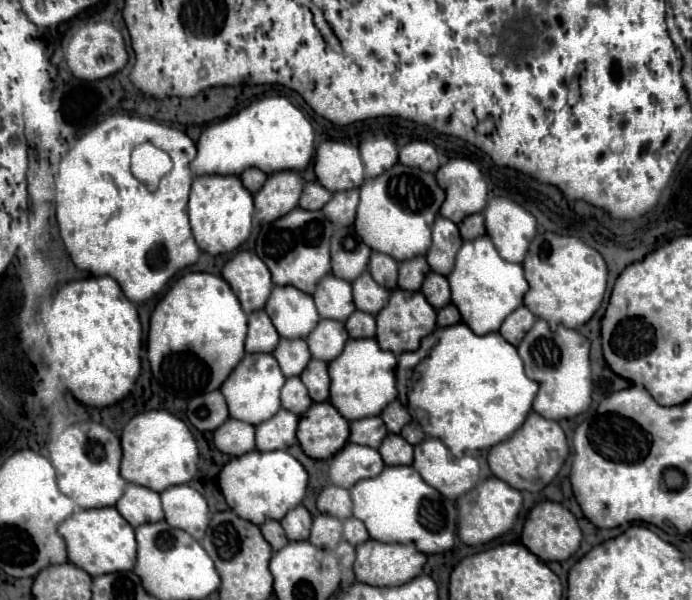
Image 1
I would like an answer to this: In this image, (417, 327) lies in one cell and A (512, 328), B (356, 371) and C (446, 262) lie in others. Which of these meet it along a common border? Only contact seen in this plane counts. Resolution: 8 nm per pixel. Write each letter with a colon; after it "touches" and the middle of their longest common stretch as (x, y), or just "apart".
A: apart
B: touches (383, 349)
C: apart

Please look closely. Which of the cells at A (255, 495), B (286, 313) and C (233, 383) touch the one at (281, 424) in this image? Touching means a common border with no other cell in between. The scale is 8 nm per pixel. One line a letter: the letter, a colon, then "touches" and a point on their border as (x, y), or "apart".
A: touches (270, 449)
B: apart
C: touches (268, 418)

